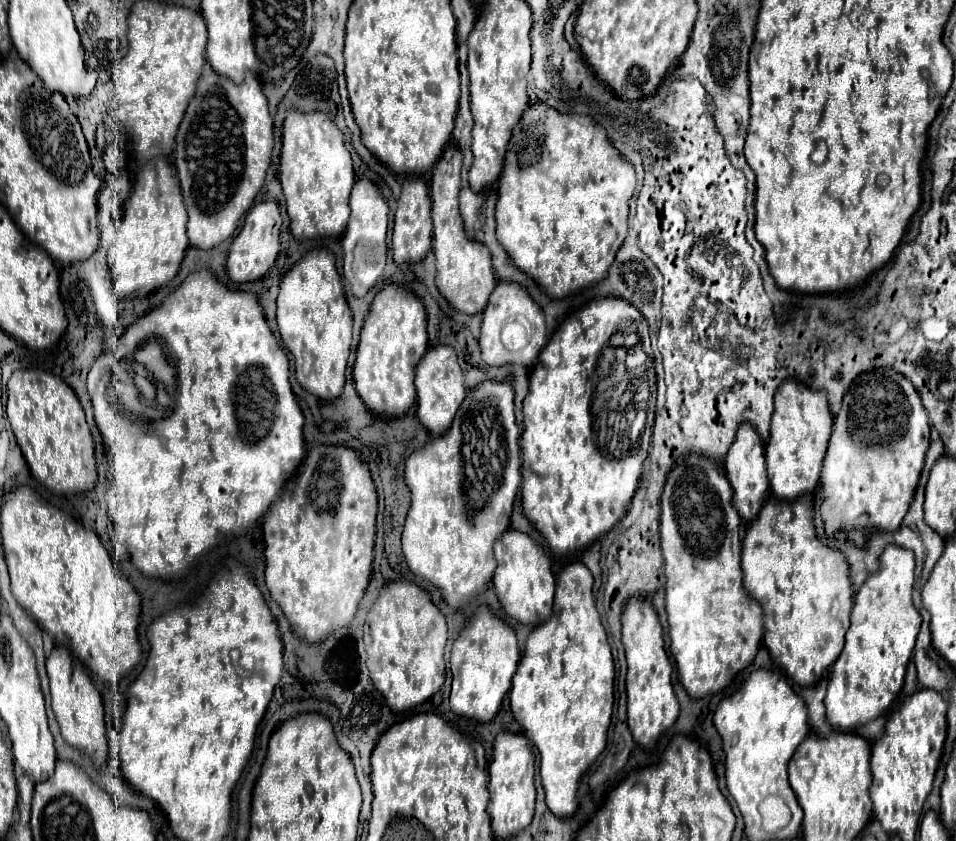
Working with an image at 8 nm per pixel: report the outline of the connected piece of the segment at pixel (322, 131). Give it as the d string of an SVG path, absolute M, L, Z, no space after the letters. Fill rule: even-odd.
M290 110L286 114L278 178L288 204L288 216L292 220L290 230L296 240L340 236L344 232L350 216L348 200L356 176L350 152L344 146L344 136L326 114L302 114L298 110Z

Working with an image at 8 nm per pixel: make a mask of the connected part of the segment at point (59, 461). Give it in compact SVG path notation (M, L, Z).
M16 370L8 380L8 422L32 476L56 494L88 492L96 484L94 440L84 410L68 384L46 370Z

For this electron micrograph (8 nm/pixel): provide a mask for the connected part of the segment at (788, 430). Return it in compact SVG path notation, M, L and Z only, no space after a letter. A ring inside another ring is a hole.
M784 380L776 390L772 430L766 444L766 466L770 490L778 500L796 500L798 494L812 494L816 490L824 452L832 432L832 414L824 390L812 390L796 380Z

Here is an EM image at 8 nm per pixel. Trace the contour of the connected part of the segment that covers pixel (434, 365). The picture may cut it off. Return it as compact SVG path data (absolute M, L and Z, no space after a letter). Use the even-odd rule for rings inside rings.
M434 346L430 348L424 358L420 360L416 368L416 390L418 390L418 402L416 402L416 416L420 424L432 434L444 434L450 426L452 420L464 402L464 396L468 394L468 388L464 384L462 368L458 364L458 356L454 348L450 346Z

